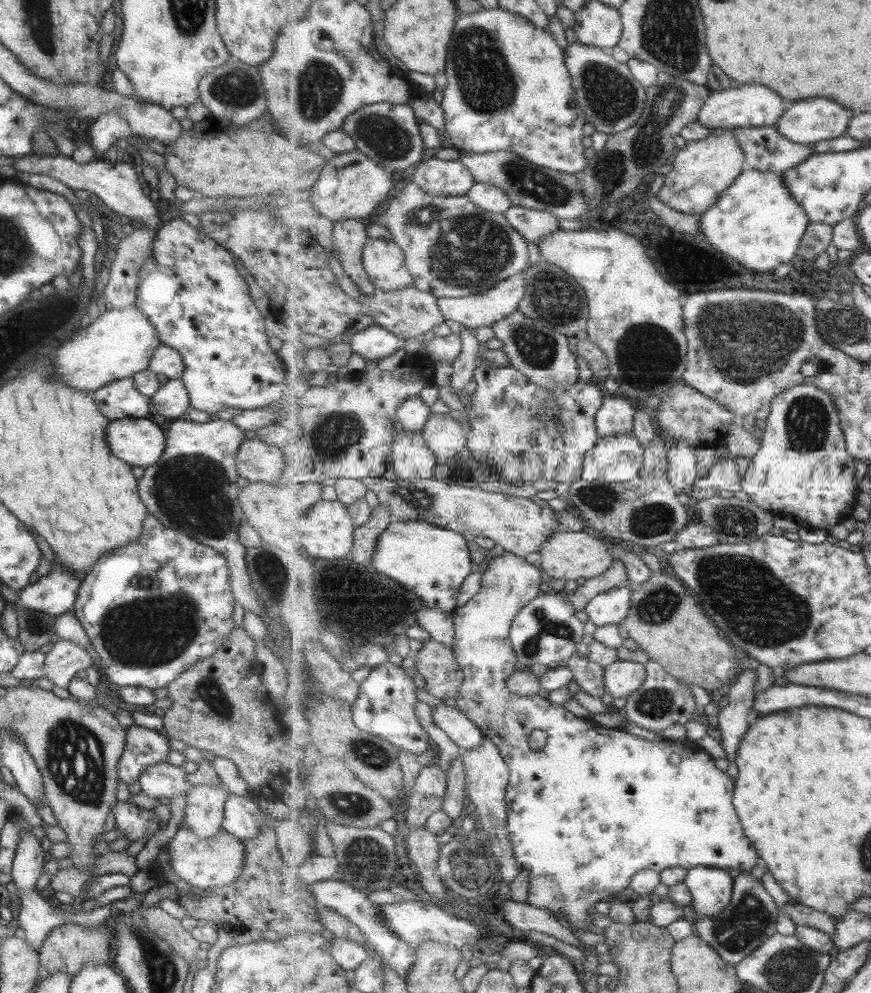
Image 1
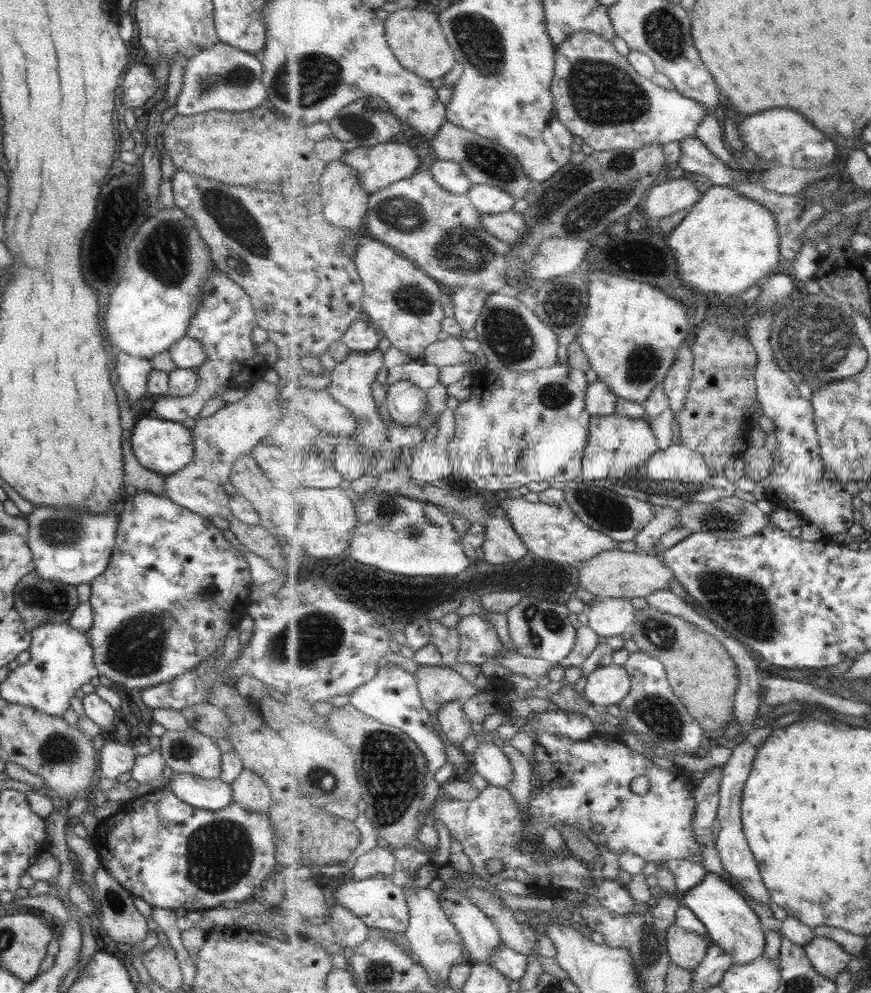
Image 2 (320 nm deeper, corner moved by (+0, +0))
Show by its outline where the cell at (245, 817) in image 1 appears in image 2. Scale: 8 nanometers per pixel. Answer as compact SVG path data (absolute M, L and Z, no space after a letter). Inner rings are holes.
M177 774L165 781L170 792L193 808L214 811L223 808L231 801L230 786L221 780L205 780L199 776Z

